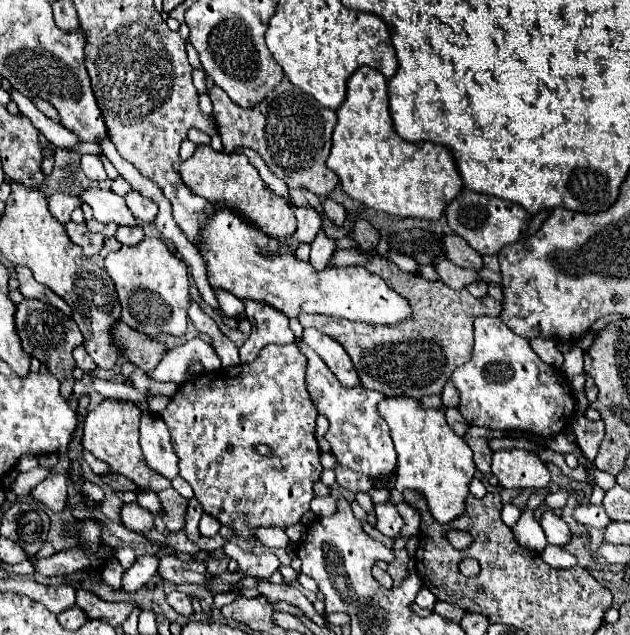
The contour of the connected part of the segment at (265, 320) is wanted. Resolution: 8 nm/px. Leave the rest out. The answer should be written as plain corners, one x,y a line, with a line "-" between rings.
244,302
244,306
246,316
252,324
252,334
240,348
242,364
254,362
260,350
268,344
292,344
296,340
288,326
288,318
272,306
262,306
262,302

